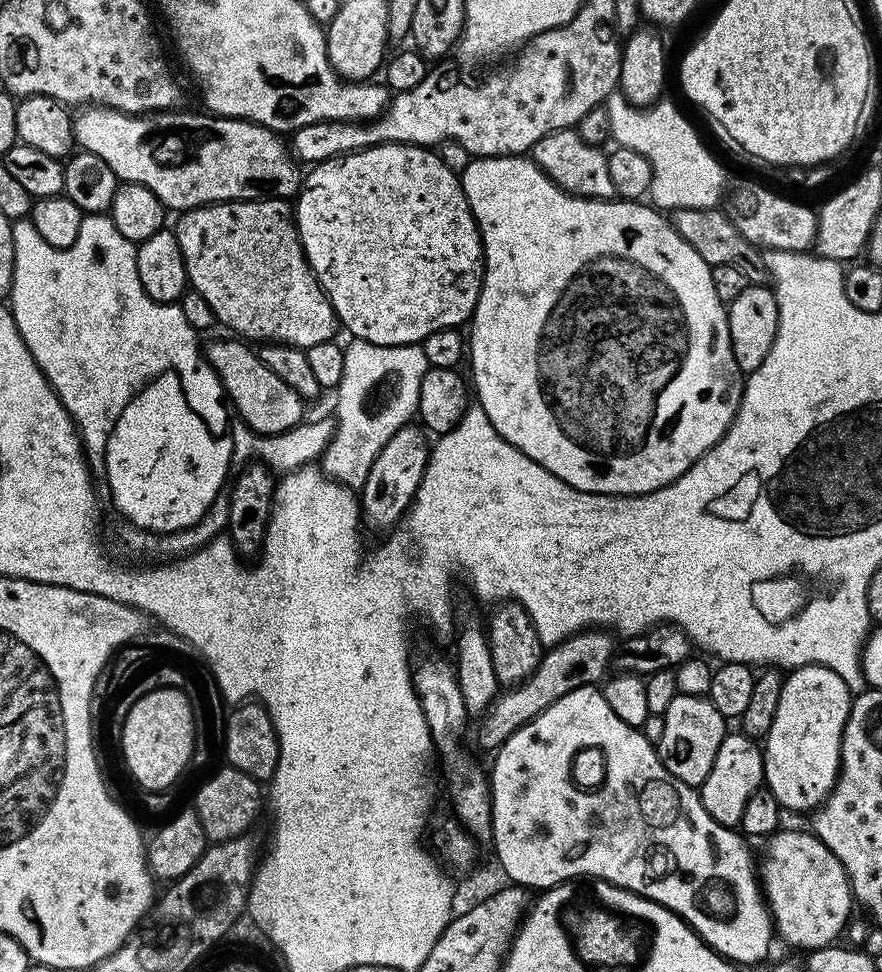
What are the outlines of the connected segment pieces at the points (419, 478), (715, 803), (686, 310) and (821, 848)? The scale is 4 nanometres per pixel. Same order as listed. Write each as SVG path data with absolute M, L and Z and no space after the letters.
M409 422L398 429L374 459L369 477L366 478L358 496L362 505L362 524L365 529L373 528L374 531L380 532L379 534L384 534L399 525L416 498L418 486L424 481L430 451L430 440L427 438L429 439L425 429L419 423Z
M735 731L725 735L714 757L714 766L710 766L710 774L706 774L706 782L698 788L702 806L706 806L706 814L731 829L739 825L742 810L746 810L746 802L750 802L752 795L764 784L764 754L761 745L745 736L743 731Z
M473 158L462 173L464 193L480 228L480 241L484 243L484 281L470 321L471 383L475 399L476 396L480 399L477 400L478 407L506 442L522 450L522 454L550 470L550 474L562 482L583 492L600 492L604 496L641 496L682 478L682 474L686 474L702 454L723 438L730 422L734 422L746 379L738 362L734 362L728 310L714 290L712 265L676 232L675 223L669 217L667 220L663 211L647 203L573 196L552 181L531 158L511 161L513 177L500 173L504 164L500 158Z
M777 830L767 837L764 857L758 860L758 879L774 921L774 932L803 950L835 945L853 919L852 887L838 858L811 831Z

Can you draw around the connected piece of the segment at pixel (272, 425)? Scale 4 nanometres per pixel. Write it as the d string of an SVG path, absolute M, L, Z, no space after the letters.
M236 338L228 339L232 340L216 340L209 347L207 345L204 353L208 359L208 364L215 370L223 383L225 395L241 421L247 424L253 433L260 436L281 435L301 423L302 412L306 407L303 397L300 397L292 387L288 386L268 366L262 363L259 355L254 350L252 352L249 349L251 347L245 341Z

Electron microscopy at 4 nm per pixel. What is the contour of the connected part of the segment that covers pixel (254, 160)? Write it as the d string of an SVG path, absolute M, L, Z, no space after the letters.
M88 106L83 110L75 113L72 121L72 134L75 143L81 149L90 154L98 154L98 158L102 158L102 162L106 162L106 166L110 166L110 170L114 170L117 181L125 184L141 184L146 186L146 190L150 190L150 194L154 194L161 202L164 203L165 209L176 211L176 214L183 214L190 208L202 208L206 204L227 204L230 200L267 200L269 198L292 198L300 191L302 183L302 172L298 167L297 161L294 159L289 145L284 144L277 133L271 132L268 128L258 126L252 120L231 120L229 116L214 116L211 114L203 114L199 116L196 112L180 112L181 110L165 110L163 112L150 112L147 114L133 114L130 112L119 112L113 108L102 108L99 106Z

